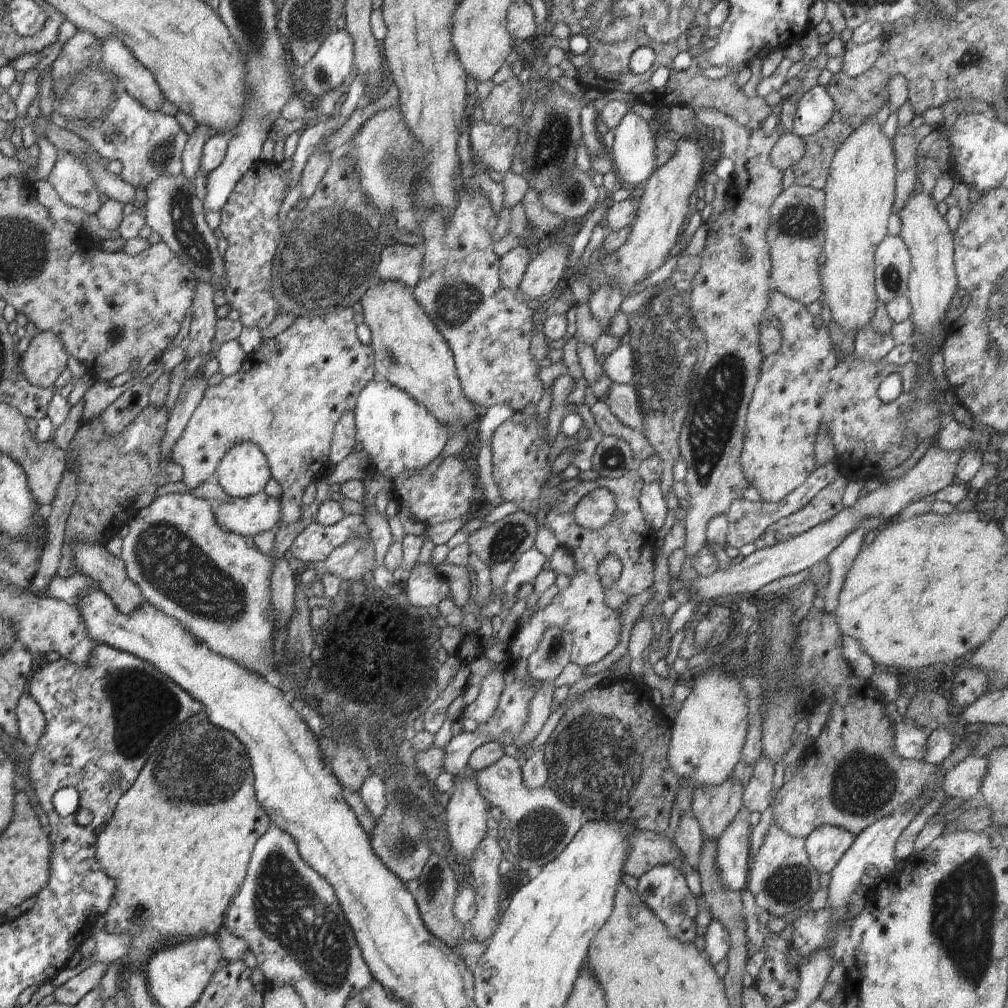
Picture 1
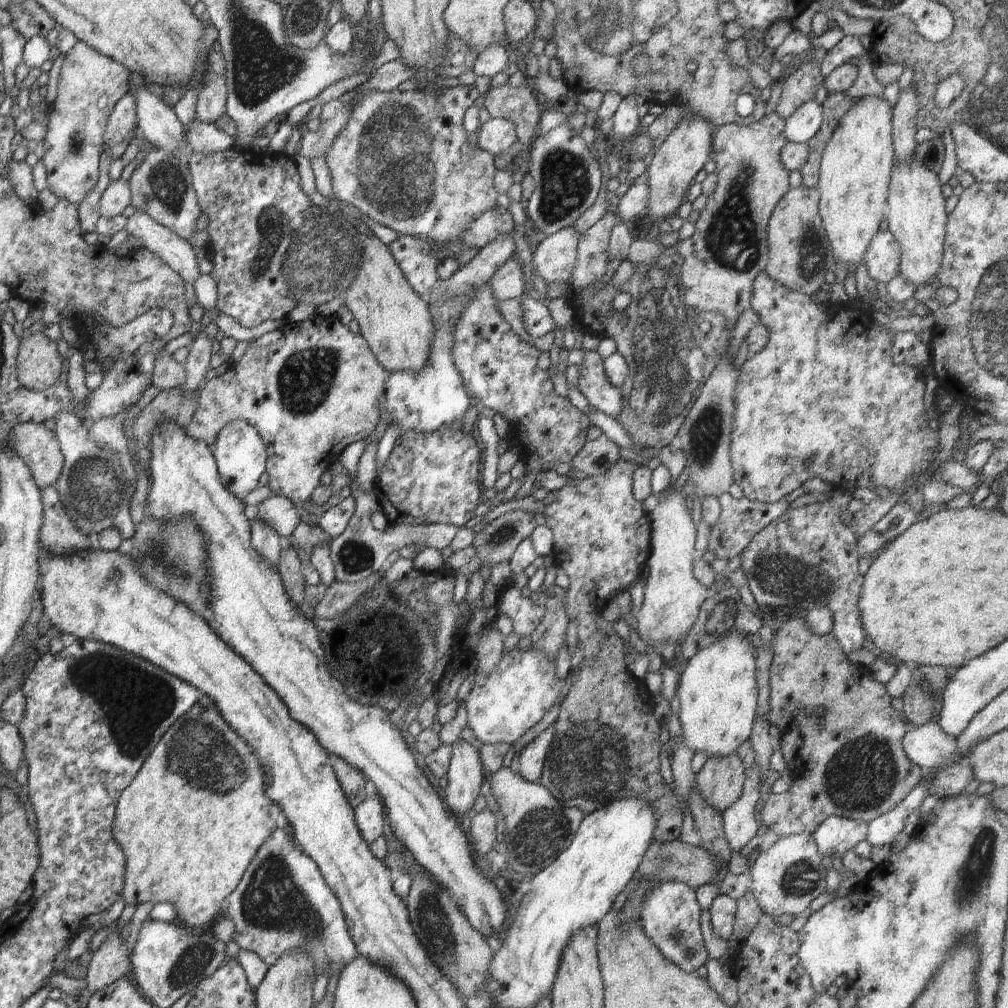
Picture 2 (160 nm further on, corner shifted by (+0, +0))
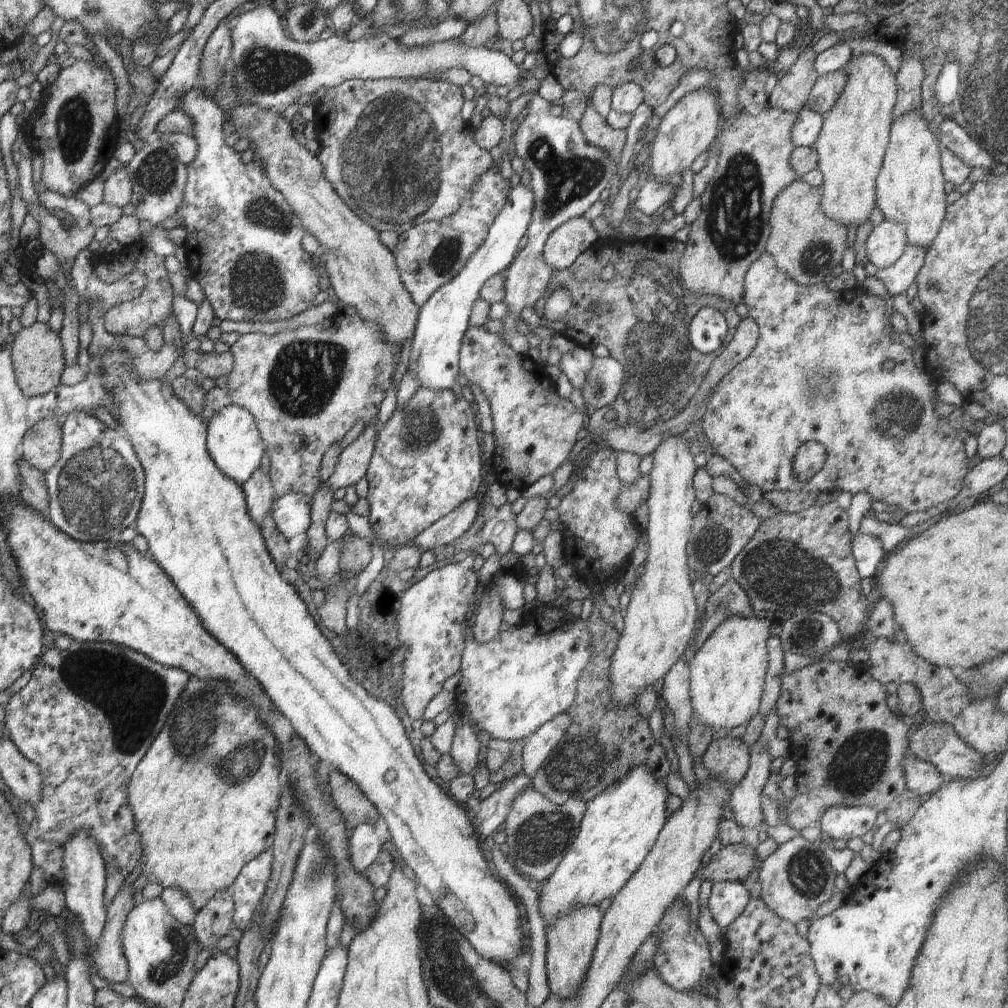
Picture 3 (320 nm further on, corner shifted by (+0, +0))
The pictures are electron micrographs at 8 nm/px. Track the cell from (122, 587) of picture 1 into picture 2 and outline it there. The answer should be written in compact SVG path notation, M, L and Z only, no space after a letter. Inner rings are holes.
M50 485L40 490L40 494L43 517L39 537L42 548L55 555L92 549L89 538L80 534L74 523L67 517L56 488Z

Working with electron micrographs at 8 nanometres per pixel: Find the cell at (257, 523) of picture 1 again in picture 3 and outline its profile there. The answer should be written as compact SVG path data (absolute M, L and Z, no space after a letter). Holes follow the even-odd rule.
M289 492L273 502L273 519L278 530L290 539L304 534L311 525L309 498L297 492Z

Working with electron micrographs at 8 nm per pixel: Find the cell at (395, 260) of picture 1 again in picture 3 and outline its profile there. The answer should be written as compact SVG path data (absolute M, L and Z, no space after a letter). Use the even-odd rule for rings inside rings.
M496 160L493 162L489 170L479 176L468 189L454 214L439 221L430 220L417 224L399 234L398 244L392 252L402 284L416 307L424 306L432 294L464 268L486 240L490 225L503 209L511 187L500 173L500 163Z

